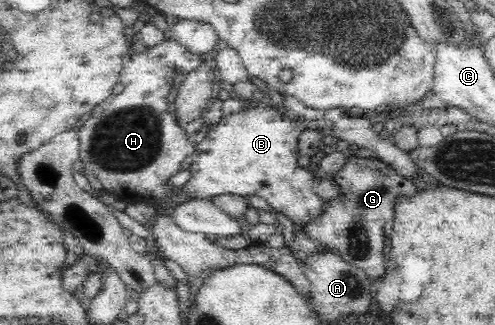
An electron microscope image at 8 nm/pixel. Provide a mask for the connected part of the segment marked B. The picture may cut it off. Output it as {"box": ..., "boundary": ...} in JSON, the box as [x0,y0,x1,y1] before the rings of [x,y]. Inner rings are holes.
{"box":[179,103,341,230],"boundary":[[[262,103],[238,115],[222,116],[213,130],[206,134],[204,140],[193,145],[193,155],[187,163],[190,180],[179,189],[190,190],[198,197],[205,197],[206,200],[222,194],[258,196],[270,204],[273,213],[279,211],[292,219],[294,230],[301,230],[302,226],[316,220],[328,205],[336,203],[336,199],[341,197],[341,187],[330,177],[316,181],[312,173],[296,165],[296,139],[308,125],[304,120],[290,121],[286,115],[274,111],[274,106],[266,109]]]}

